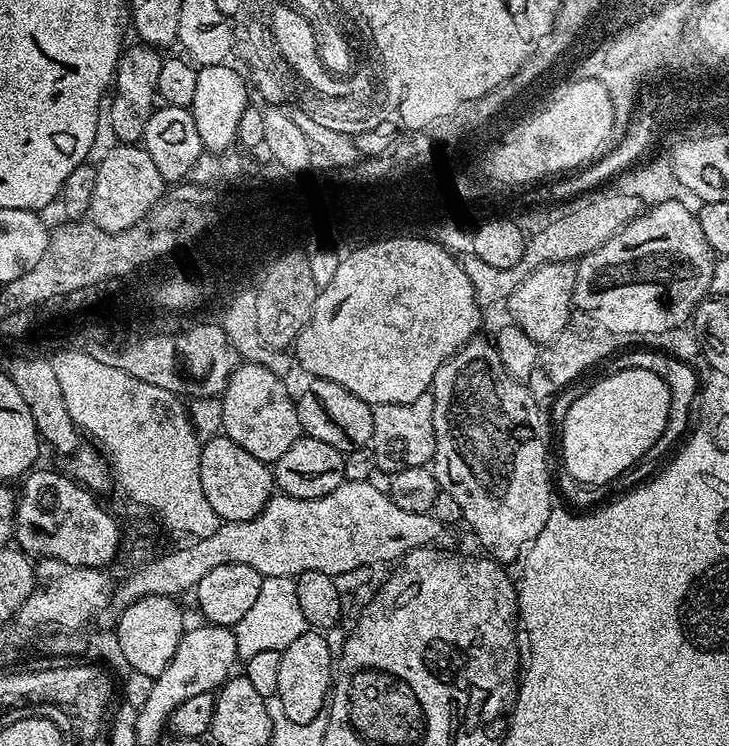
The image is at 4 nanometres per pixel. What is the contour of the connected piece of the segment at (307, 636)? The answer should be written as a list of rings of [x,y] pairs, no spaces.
[[[306,630],[280,653],[282,671],[278,674],[276,696],[282,702],[282,710],[286,710],[286,718],[290,718],[290,722],[305,724],[325,711],[334,678],[332,654],[333,647],[329,646],[327,635],[320,630]]]

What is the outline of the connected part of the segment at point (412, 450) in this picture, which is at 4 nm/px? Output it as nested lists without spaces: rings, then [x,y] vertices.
[[[431,391],[418,394],[414,402],[405,404],[378,404],[372,409],[374,434],[371,450],[381,473],[391,474],[410,466],[425,466],[435,457],[434,398]]]

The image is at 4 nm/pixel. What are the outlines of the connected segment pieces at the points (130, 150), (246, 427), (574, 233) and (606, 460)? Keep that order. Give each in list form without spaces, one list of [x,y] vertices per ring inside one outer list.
[[[117,143],[95,165],[94,198],[90,198],[87,215],[102,230],[108,232],[124,231],[142,222],[152,213],[152,208],[166,191],[166,182],[154,166],[154,158],[139,143]]]
[[[240,362],[230,374],[228,384],[219,397],[222,408],[222,432],[229,436],[246,454],[252,454],[252,430],[262,430],[272,440],[282,438],[282,446],[288,442],[294,442],[299,438],[300,423],[298,422],[298,410],[296,409],[297,397],[288,393],[286,385],[280,381],[276,372],[271,372],[261,362]]]
[[[629,195],[600,196],[596,204],[588,204],[588,208],[580,208],[575,214],[564,212],[548,225],[545,231],[528,236],[524,242],[522,258],[514,266],[505,268],[489,266],[486,262],[482,262],[482,258],[471,254],[465,255],[466,258],[463,257],[462,263],[476,291],[476,301],[481,306],[503,305],[510,298],[510,294],[514,294],[514,290],[518,290],[520,283],[534,270],[538,270],[544,264],[579,261],[581,256],[590,254],[598,250],[598,246],[610,242],[610,238],[614,238],[614,234],[618,234],[625,225],[636,219],[641,211],[642,203],[638,198]]]
[[[621,368],[612,370],[596,385],[585,387],[584,392],[570,406],[566,418],[562,421],[564,428],[558,432],[558,448],[564,451],[564,468],[571,479],[582,482],[586,486],[592,484],[608,484],[616,480],[627,468],[632,468],[645,455],[651,453],[653,446],[660,440],[666,430],[666,422],[670,414],[670,390],[658,374],[641,368]]]

